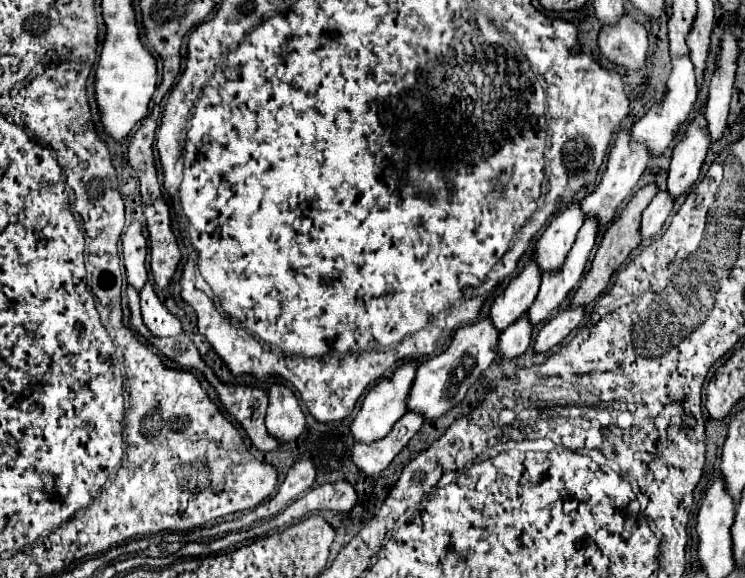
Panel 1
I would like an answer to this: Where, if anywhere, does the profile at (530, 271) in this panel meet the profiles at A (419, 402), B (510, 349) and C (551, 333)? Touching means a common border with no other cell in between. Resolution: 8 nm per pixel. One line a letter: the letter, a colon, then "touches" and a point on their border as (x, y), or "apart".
A: touches (493, 326)
B: touches (512, 323)
C: apart

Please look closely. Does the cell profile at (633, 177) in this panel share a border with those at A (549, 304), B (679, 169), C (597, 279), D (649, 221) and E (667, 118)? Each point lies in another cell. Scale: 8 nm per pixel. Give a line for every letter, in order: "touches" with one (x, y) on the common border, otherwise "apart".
A: touches (595, 222)
B: apart
C: touches (613, 221)
D: apart
E: touches (639, 144)

